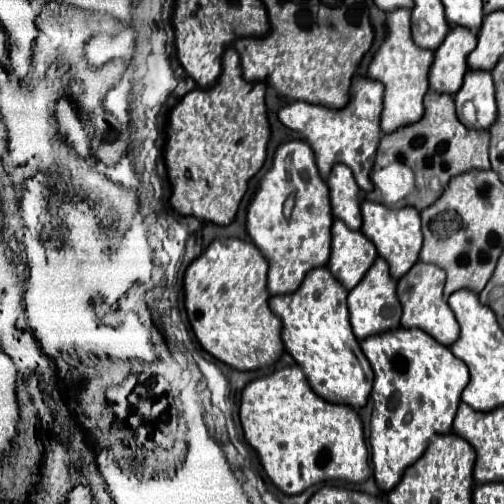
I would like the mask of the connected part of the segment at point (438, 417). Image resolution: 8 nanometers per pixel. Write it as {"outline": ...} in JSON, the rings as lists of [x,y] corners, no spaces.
{"outline":[[[393,329],[387,333],[373,335],[365,341],[361,341],[361,349],[365,357],[371,363],[371,369],[375,373],[375,383],[371,391],[373,399],[373,415],[371,415],[371,461],[373,461],[373,475],[383,493],[389,493],[403,477],[405,469],[411,467],[427,449],[433,435],[449,433],[453,417],[457,413],[457,407],[461,403],[461,393],[465,385],[469,383],[469,373],[465,369],[465,363],[453,353],[431,339],[421,329]]]}

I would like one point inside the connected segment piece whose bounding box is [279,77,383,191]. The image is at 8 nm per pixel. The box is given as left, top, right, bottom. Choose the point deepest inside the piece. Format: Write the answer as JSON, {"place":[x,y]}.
{"place":[350,135]}

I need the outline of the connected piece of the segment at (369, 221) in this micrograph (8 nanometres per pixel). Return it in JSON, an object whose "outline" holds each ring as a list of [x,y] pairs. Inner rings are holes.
{"outline":[[[363,201],[361,211],[363,211],[363,227],[361,227],[361,231],[377,247],[379,257],[383,257],[389,263],[391,277],[393,279],[403,277],[417,263],[419,251],[421,251],[421,243],[423,243],[419,211],[413,209],[413,207],[387,209],[385,205],[371,203],[371,201]]]}

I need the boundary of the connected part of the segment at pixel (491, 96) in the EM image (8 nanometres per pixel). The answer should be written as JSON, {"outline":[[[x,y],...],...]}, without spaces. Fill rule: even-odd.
{"outline":[[[467,73],[463,79],[463,87],[455,95],[457,113],[461,115],[463,103],[473,103],[475,121],[461,121],[469,129],[489,129],[497,121],[497,103],[491,73]]]}

